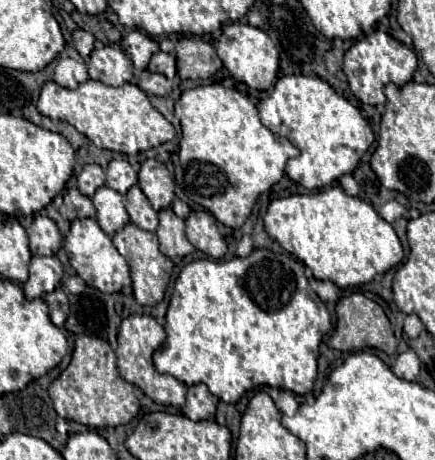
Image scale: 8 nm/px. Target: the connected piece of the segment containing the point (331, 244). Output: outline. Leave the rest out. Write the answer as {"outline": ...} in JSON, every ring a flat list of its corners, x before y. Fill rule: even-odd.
{"outline":[[331,186,313,194,295,194,289,198,273,200,263,218,263,224,265,232,289,254,297,256,307,268,311,268,317,280,331,280,339,288,369,284,377,274,385,274,403,260,403,248,391,224,387,224,371,204,345,194,339,186]]}

